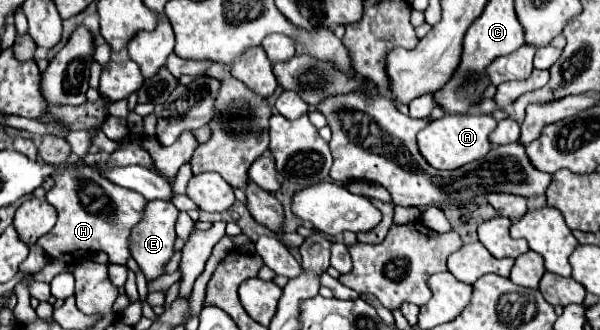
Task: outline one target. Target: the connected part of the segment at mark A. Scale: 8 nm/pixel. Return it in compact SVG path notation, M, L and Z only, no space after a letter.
M446 114L440 120L430 122L424 130L418 132L418 150L432 168L436 168L436 170L456 170L456 168L462 168L464 164L480 160L488 154L488 150L490 150L488 136L494 128L496 128L496 120L492 116Z

